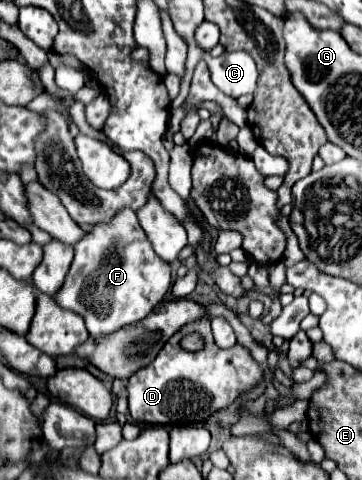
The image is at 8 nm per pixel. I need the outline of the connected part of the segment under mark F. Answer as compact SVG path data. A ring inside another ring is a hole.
M123 210L115 222L93 226L87 238L75 246L67 282L55 300L59 306L81 314L89 336L97 340L143 320L163 300L169 286L171 266L153 252L137 216L131 210Z

